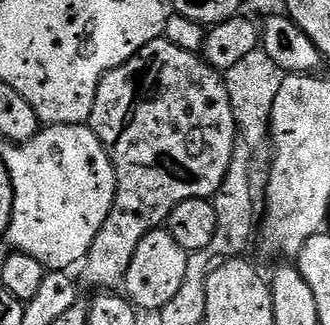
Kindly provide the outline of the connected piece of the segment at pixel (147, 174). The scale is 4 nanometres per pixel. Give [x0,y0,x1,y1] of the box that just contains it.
[83,39,237,291]

